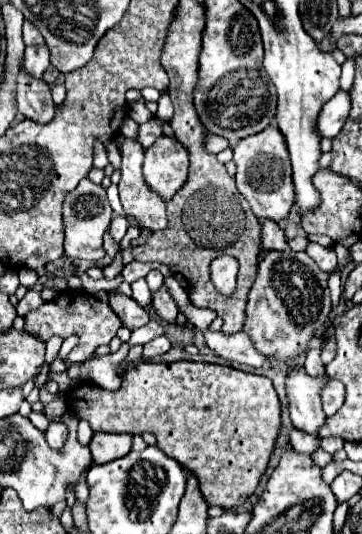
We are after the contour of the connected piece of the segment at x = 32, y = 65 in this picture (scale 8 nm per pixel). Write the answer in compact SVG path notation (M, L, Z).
M29 46L25 50L25 62L23 62L23 70L27 74L31 74L33 78L41 78L43 72L49 66L49 50L47 46Z

